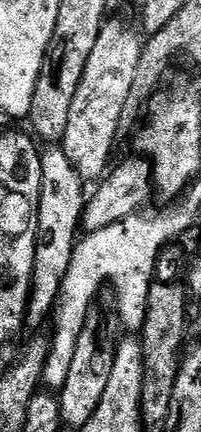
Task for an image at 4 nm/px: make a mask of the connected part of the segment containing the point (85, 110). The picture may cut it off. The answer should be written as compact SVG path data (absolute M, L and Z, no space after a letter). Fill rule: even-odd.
M110 18L104 22L72 100L68 126L60 146L87 183L101 181L111 165L110 156L124 110L129 107L132 83L135 82L144 43L141 35L135 32L120 20Z

